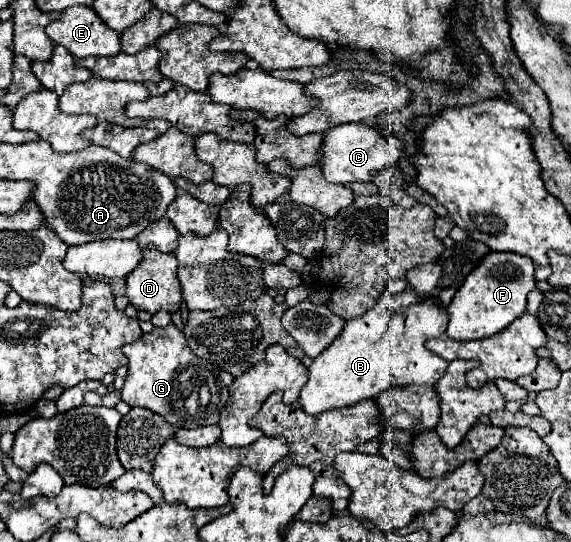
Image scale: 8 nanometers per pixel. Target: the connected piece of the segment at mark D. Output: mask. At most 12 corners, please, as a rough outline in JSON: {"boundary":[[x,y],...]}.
{"boundary":[[144,248],[126,276],[138,310],[180,310],[176,256]]}

